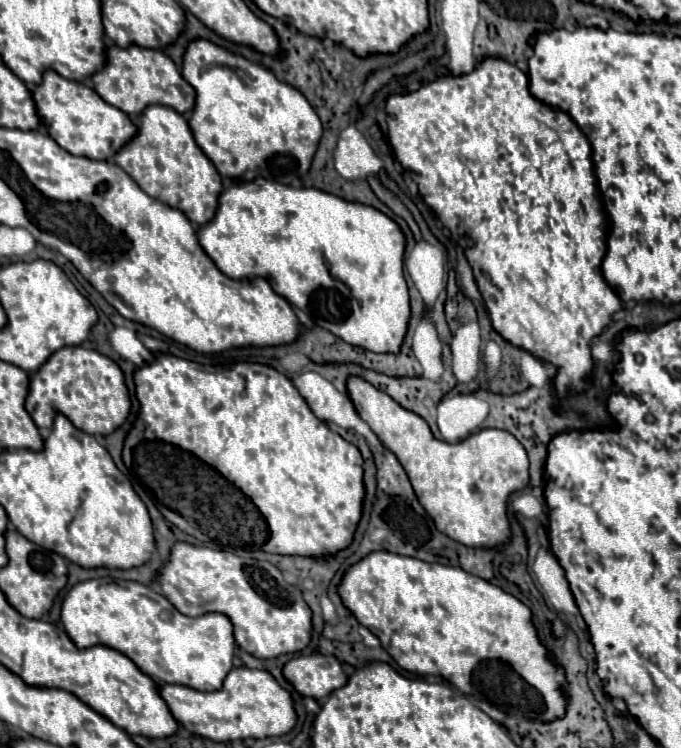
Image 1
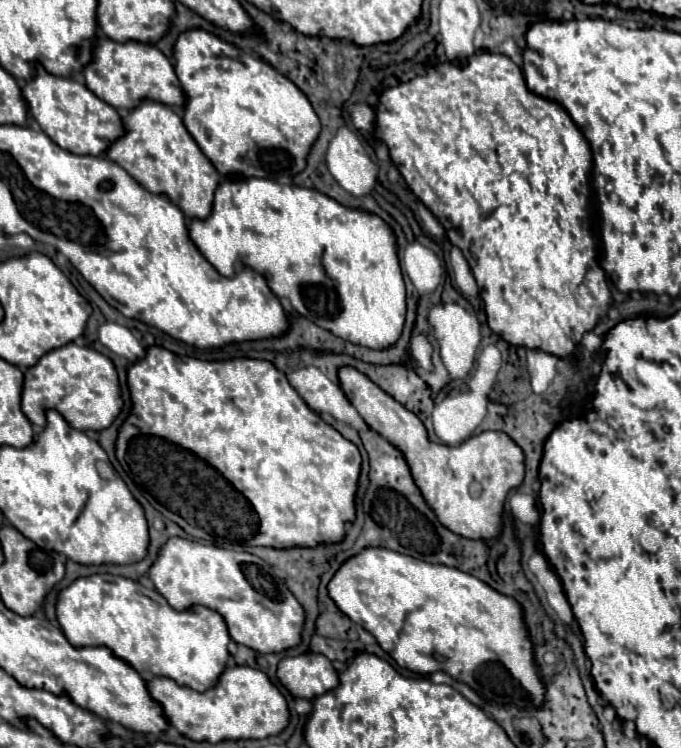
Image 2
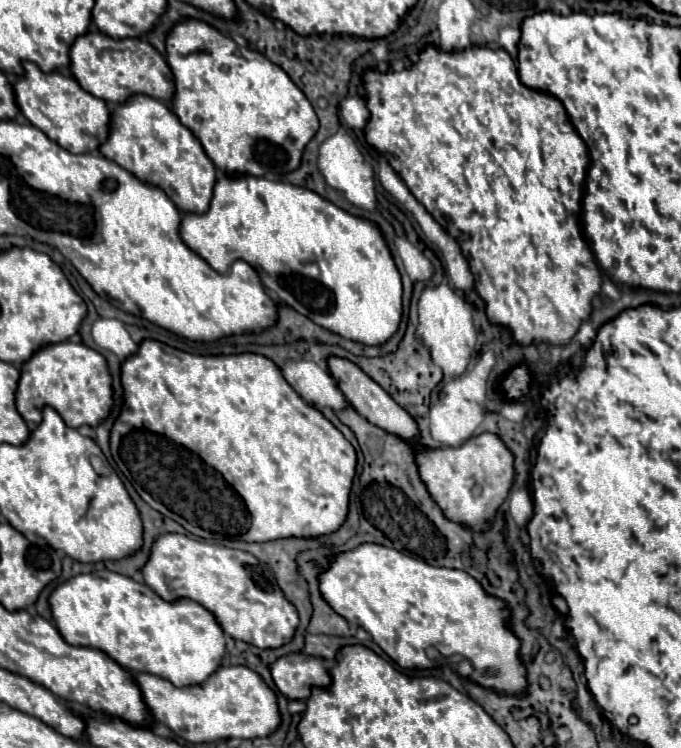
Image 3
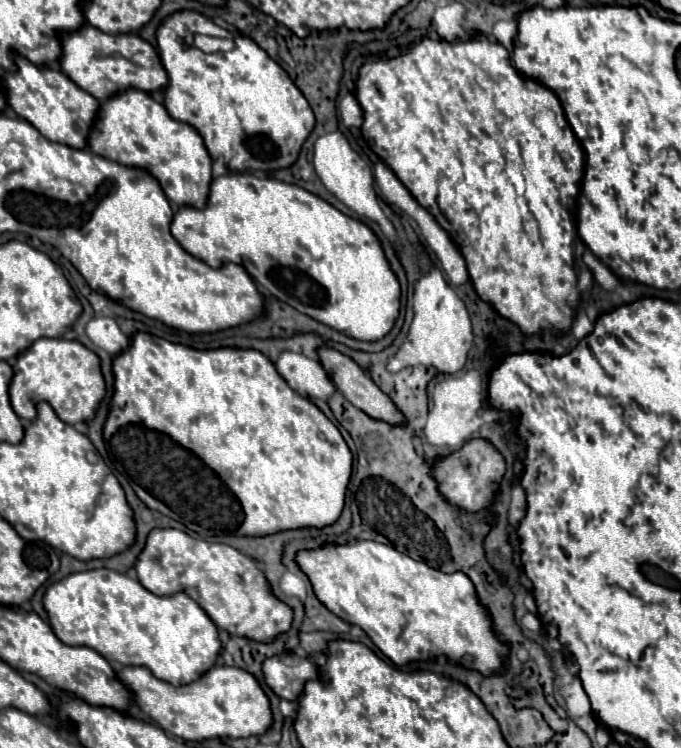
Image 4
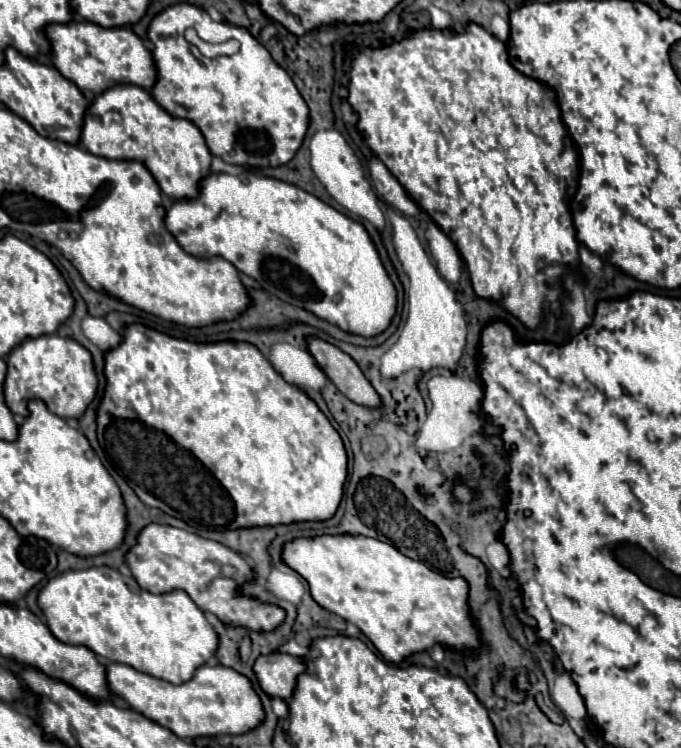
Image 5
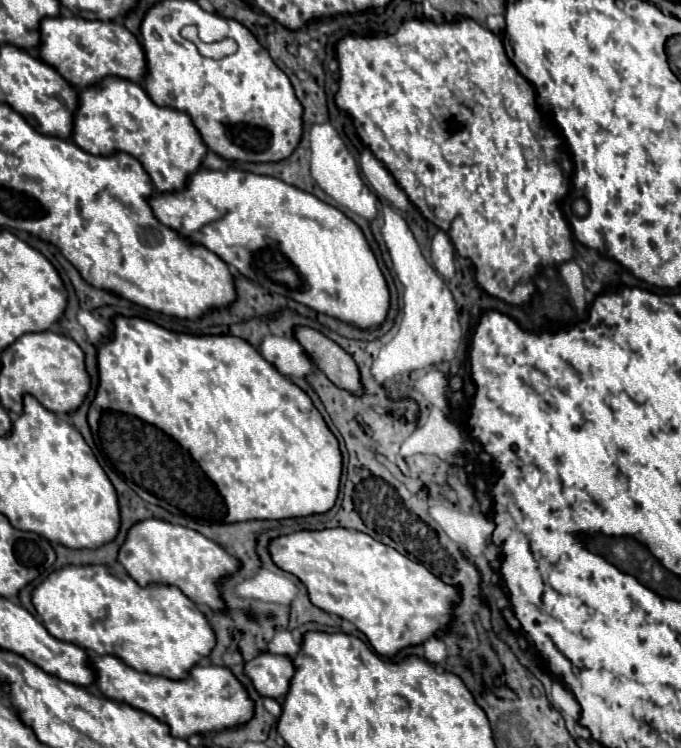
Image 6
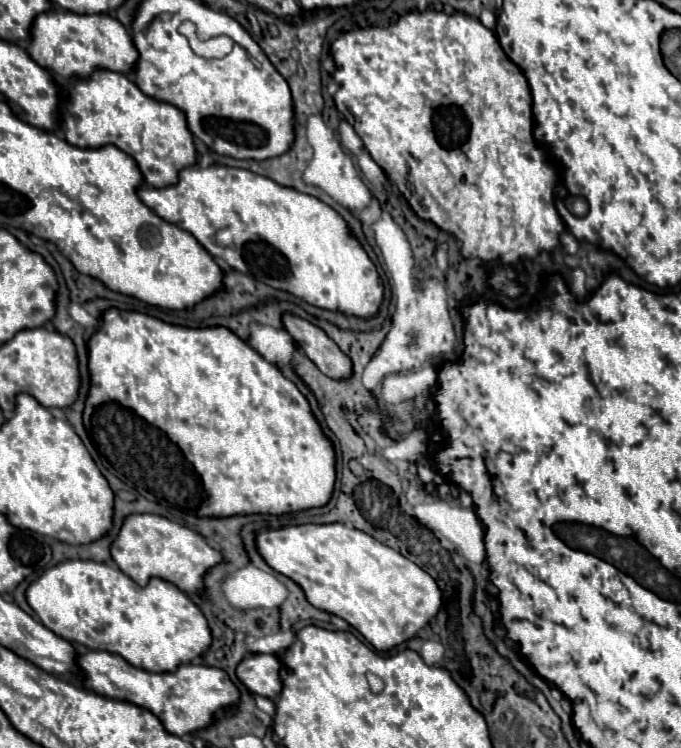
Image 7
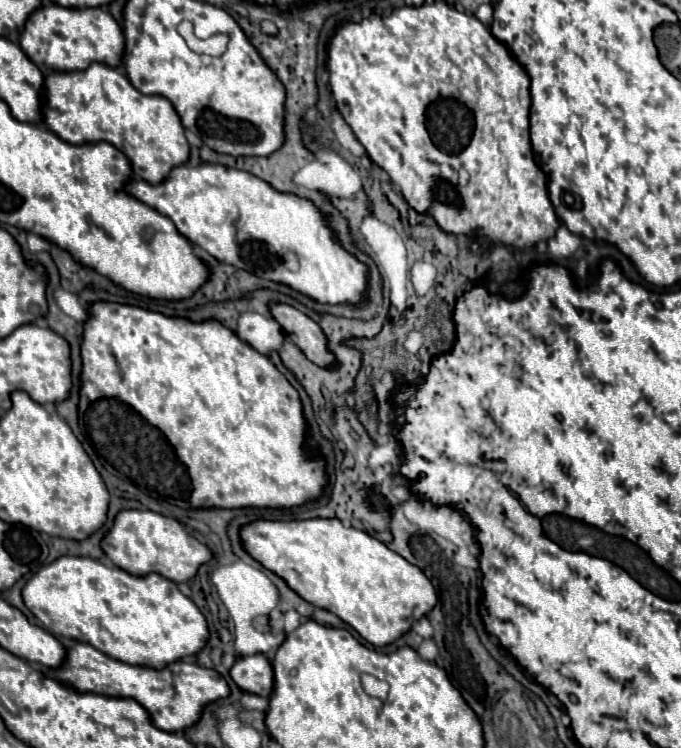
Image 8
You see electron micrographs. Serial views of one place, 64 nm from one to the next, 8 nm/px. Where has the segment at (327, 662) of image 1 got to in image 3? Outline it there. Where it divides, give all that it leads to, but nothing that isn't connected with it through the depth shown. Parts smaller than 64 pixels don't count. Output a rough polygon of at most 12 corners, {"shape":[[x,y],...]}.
{"shape":[[286,654],[270,664],[288,700],[306,700],[328,686],[322,658]]}

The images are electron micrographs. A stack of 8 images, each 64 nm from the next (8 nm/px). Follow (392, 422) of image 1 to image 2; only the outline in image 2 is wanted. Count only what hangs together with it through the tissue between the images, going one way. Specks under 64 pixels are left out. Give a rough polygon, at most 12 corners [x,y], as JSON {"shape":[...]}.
{"shape":[[352,366],[342,392],[404,452],[416,486],[464,538],[500,532],[524,456],[504,432],[434,444],[418,416]]}

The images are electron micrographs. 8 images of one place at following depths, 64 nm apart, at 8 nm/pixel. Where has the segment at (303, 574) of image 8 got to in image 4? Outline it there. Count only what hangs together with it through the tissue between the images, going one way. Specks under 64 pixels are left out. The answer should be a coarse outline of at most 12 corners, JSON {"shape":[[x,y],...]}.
{"shape":[[374,540],[298,550],[316,598],[396,666],[492,674],[474,584]]}

